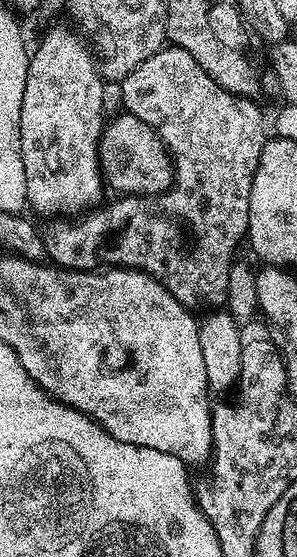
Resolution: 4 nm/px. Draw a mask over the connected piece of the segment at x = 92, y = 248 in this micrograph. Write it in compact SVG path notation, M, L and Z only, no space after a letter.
M165 46L157 54L153 54L153 58L145 58L145 62L141 62L141 66L137 66L137 70L133 70L124 80L121 81L123 90L122 107L133 113L141 122L149 125L153 131L158 132L163 140L163 145L167 147L167 151L171 153L171 162L175 165L175 178L173 187L162 197L163 204L171 212L176 212L181 219L187 220L187 224L191 227L191 232L195 235L195 245L188 252L183 252L183 248L179 245L179 232L175 229L175 224L171 220L166 220L157 209L154 208L150 199L142 196L132 196L130 194L120 195L119 200L115 200L112 204L104 203L102 206L96 206L80 215L78 218L51 218L46 221L47 224L41 228L43 237L43 245L47 251L47 260L52 265L58 266L64 270L74 270L76 272L93 272L100 267L110 266L112 268L132 268L134 272L144 272L147 276L151 276L161 286L165 286L165 290L169 290L169 294L173 294L173 298L177 298L177 302L181 302L184 308L194 309L194 304L211 304L207 306L223 306L227 303L227 275L233 263L233 255L231 251L242 241L247 234L249 226L249 198L253 194L253 182L257 174L257 166L261 162L261 150L267 143L268 133L263 133L263 112L254 103L254 99L246 96L234 96L229 90L225 90L217 82L213 82L213 78L209 78L209 74L205 74L205 70L201 70L201 66L197 62L197 58L193 58L193 54L189 54L183 48L174 46Z

